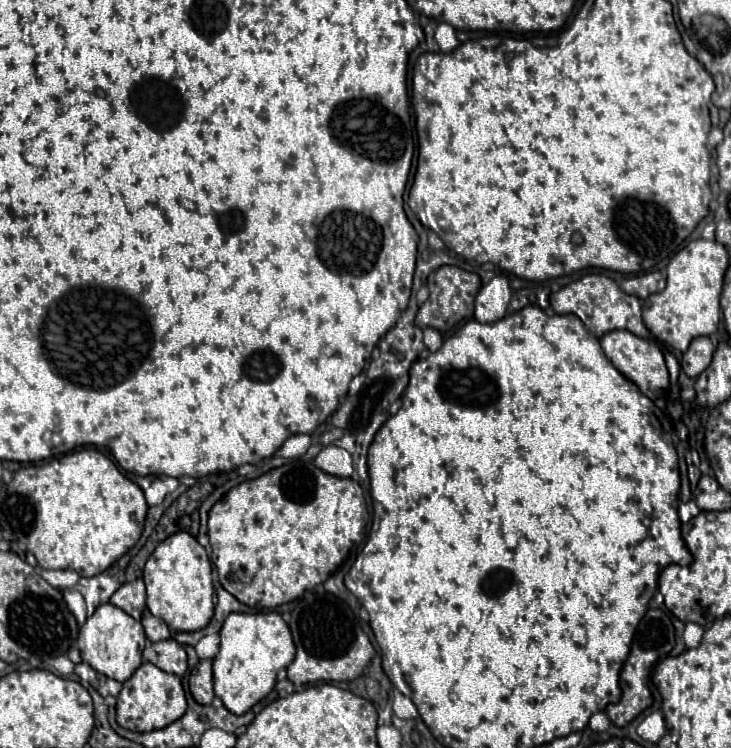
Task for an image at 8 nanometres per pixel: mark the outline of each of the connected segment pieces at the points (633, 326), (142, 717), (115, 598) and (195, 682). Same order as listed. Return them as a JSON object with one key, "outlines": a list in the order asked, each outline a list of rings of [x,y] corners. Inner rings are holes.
{"outlines":[[[[600,273],[584,275],[582,279],[574,281],[568,287],[560,289],[558,293],[554,293],[550,297],[550,305],[556,313],[574,313],[574,315],[578,315],[586,329],[592,335],[596,335],[596,337],[602,337],[604,333],[614,331],[614,329],[626,329],[626,331],[630,331],[630,333],[634,333],[638,337],[647,338],[658,343],[656,338],[648,333],[648,329],[642,323],[640,299],[634,297],[634,295],[626,295],[616,285],[616,281],[606,277],[606,275],[600,275]]],[[[142,663],[140,669],[124,683],[118,703],[116,703],[116,721],[120,727],[130,731],[152,731],[162,729],[174,719],[180,719],[186,711],[186,695],[182,683],[176,675],[170,675],[152,663]]],[[[134,579],[130,583],[124,583],[112,597],[110,603],[124,609],[134,619],[140,619],[144,607],[146,607],[146,589],[142,579]]],[[[200,661],[192,671],[188,679],[188,689],[192,697],[200,705],[210,705],[214,699],[214,687],[212,687],[212,661]]]]}

